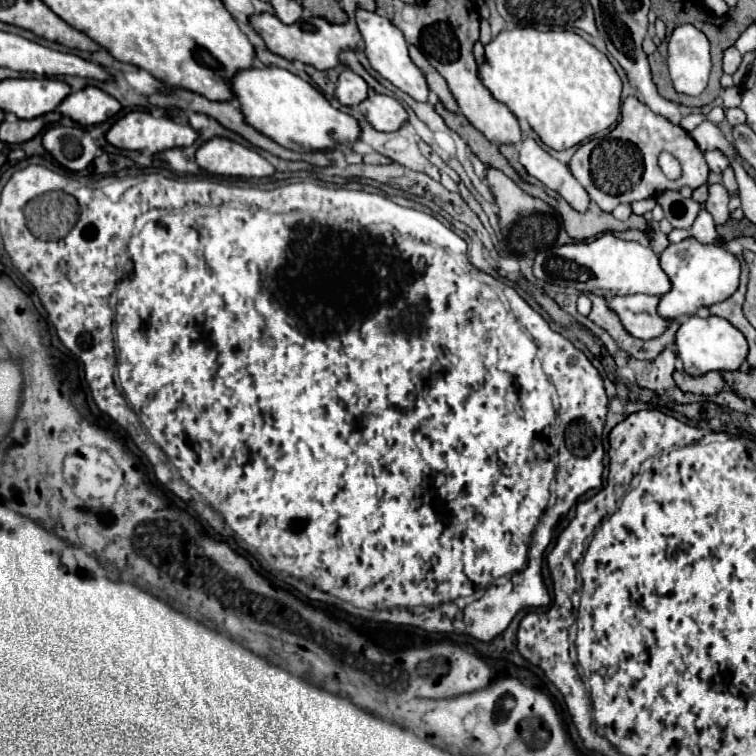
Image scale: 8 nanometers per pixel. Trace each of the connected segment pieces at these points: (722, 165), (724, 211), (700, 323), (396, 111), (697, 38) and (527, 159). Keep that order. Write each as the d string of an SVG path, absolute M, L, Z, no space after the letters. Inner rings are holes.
M707 151L705 153L705 161L707 161L709 169L715 171L715 173L723 173L729 167L729 161L721 151Z
M709 185L709 199L705 201L705 209L713 215L715 225L723 225L729 219L729 195L723 185Z
M697 315L685 319L677 331L675 345L679 349L679 359L685 365L683 369L693 377L705 375L709 371L735 371L741 367L741 363L745 363L749 355L749 345L745 335L727 319L715 315L707 319L701 319Z
M371 93L363 103L359 103L359 109L377 131L397 131L409 119L397 99L381 93Z
M689 23L675 27L669 39L667 65L679 93L699 95L707 87L711 71L707 35Z
M525 139L519 145L519 161L531 177L539 179L547 189L557 191L573 209L579 213L587 211L591 199L585 187L573 177L565 163L551 157L541 145L537 145L537 141Z

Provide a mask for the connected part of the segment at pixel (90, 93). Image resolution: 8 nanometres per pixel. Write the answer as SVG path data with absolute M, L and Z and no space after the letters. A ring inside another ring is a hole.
M85 87L81 91L75 91L67 95L67 99L63 99L63 103L59 105L59 113L71 117L79 125L99 125L119 111L119 101L97 87Z

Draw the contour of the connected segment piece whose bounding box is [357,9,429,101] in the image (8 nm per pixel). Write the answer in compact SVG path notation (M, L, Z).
M363 9L357 11L357 27L359 27L361 35L363 35L365 55L367 55L369 63L371 63L371 67L381 77L385 77L387 81L391 81L395 87L399 87L401 91L405 91L407 95L411 95L415 101L427 101L429 87L427 87L425 75L411 61L409 51L407 51L407 41L403 37L403 33L389 19L383 19L381 15L369 13L369 11L363 11Z

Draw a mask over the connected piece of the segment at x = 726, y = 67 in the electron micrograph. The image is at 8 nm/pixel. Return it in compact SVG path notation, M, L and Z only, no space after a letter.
M729 47L729 49L725 51L725 57L723 57L723 71L729 73L729 75L733 75L733 73L739 69L741 59L743 59L741 53L739 53L735 47Z

